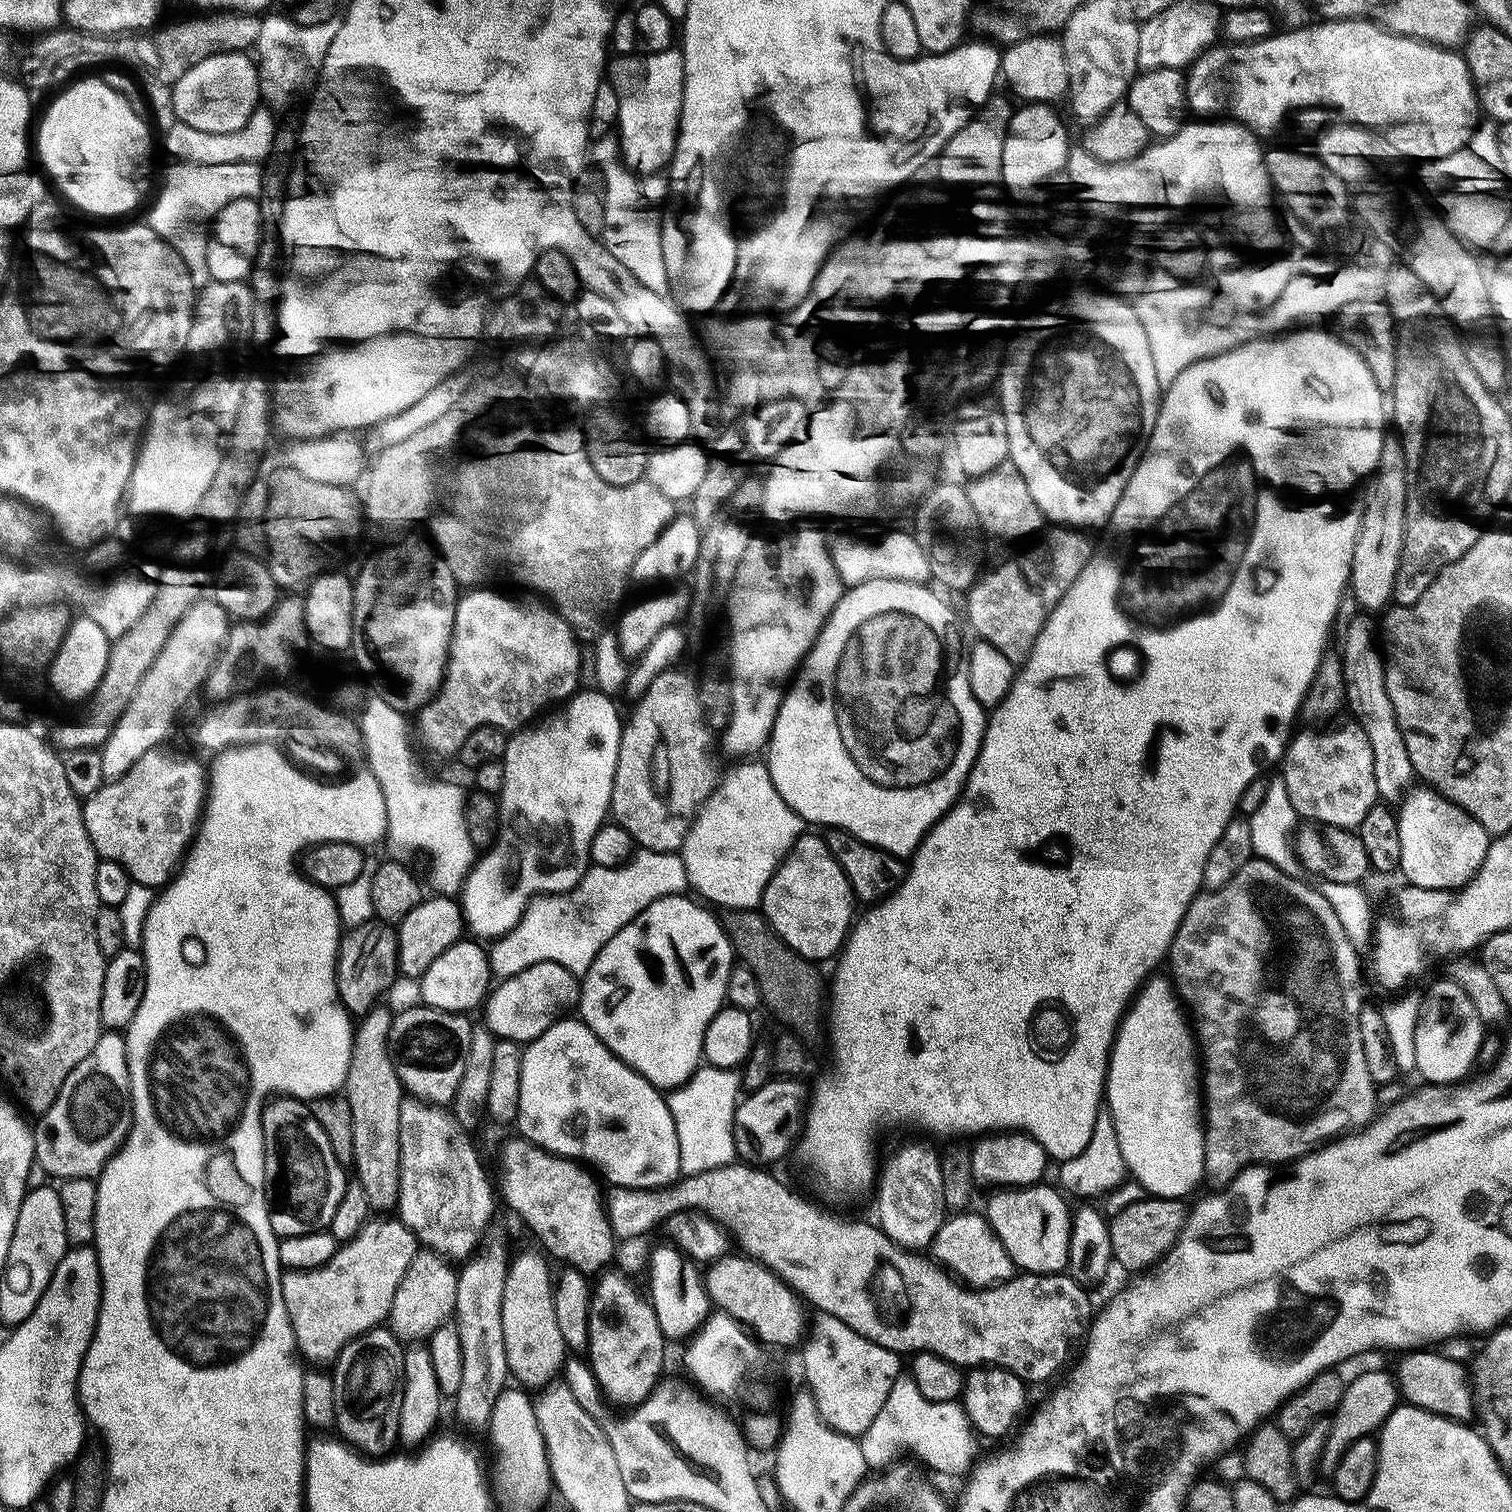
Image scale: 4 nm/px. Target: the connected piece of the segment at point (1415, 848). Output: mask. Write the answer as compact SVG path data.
M1421 788L1400 806L1401 875L1411 886L1436 891L1461 890L1486 860L1492 837L1476 819L1430 788Z

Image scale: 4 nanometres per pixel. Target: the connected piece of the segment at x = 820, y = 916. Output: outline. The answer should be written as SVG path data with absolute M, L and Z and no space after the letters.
M820 834L801 836L800 841L788 851L787 858L780 863L779 870L766 886L762 905L764 916L770 922L772 929L782 938L782 942L786 942L786 946L790 946L790 950L794 950L802 958L813 962L835 961L839 957L857 919L856 908L858 909L858 901L856 895L852 893L850 882L842 866L838 866L838 858L830 854L830 846Z

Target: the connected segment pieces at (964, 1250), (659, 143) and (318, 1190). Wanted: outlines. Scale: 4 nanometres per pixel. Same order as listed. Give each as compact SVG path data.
M945 1214L928 1233L924 1242L927 1271L937 1277L942 1276L941 1279L952 1280L961 1287L959 1288L961 1291L972 1294L1000 1288L1006 1282L1010 1282L1014 1275L1014 1265L1007 1253L979 1227L971 1228L964 1220L966 1219L959 1215Z
M637 54L634 56L616 56L610 64L610 83L614 86L614 90L618 90L618 106L620 107L620 122L618 125L619 135L624 136L644 136L644 168L643 175L655 176L663 173L665 169L671 165L672 160L676 156L676 143L680 137L680 123L682 122L682 106L684 105L684 95L686 94L686 62L683 58L676 60L668 60L672 58L662 58L658 54L650 54L645 56Z
M273 1093L270 1096L259 1095L254 1102L257 1129L265 1141L272 1140L272 1148L276 1151L276 1169L273 1170L272 1177L269 1175L266 1180L268 1221L277 1237L294 1236L300 1232L314 1232L319 1228L327 1228L336 1214L345 1186L345 1181L340 1178L340 1172L336 1169L334 1153L323 1134L308 1121L301 1101L287 1093Z

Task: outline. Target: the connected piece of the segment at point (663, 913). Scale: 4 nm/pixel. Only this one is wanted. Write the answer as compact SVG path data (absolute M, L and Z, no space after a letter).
M687 895L668 896L665 900L654 902L641 916L634 918L634 922L630 922L621 932L614 934L614 938L610 938L610 942L606 942L602 954L598 954L598 958L594 958L594 966L590 966L590 970L582 977L582 1009L584 1008L585 1014L588 1015L587 1027L591 1028L613 1052L623 1056L629 1064L635 1064L641 1072L652 1078L676 1076L691 1066L696 1052L701 1051L700 1039L702 1032L706 1030L706 1022L710 1022L712 1015L725 1003L726 986L730 982L730 974L734 967L732 943L728 935L724 933L723 923L718 916L715 916L717 913L695 899L692 899L693 901L688 899Z

